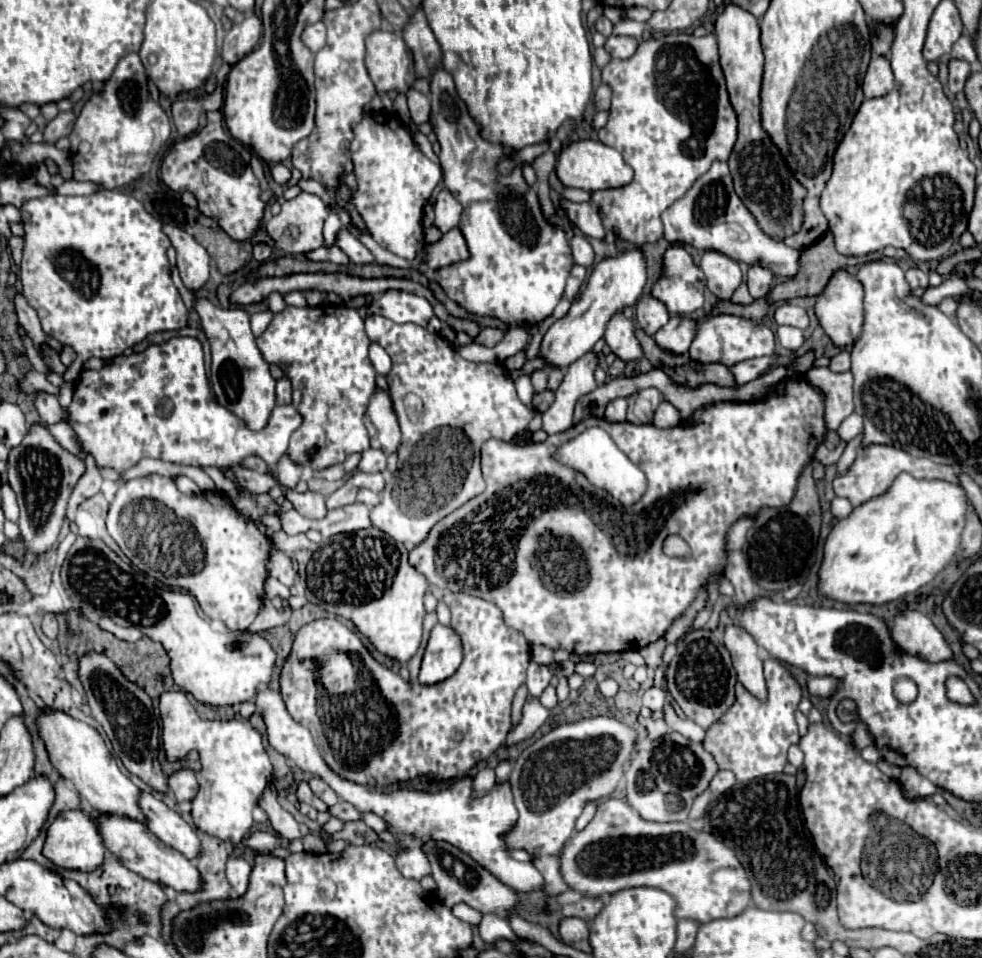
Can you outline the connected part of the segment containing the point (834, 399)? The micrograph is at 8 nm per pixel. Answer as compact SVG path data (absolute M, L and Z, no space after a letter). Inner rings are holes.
M811 368L805 378L825 392L825 422L829 430L837 430L839 424L853 414L853 376L847 372L841 376L841 384L819 384L819 368Z

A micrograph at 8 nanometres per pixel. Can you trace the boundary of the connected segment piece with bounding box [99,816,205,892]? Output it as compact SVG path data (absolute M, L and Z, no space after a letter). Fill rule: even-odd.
M99 816L99 828L109 852L113 852L121 860L121 864L125 864L125 868L139 874L141 878L161 886L171 886L177 892L199 892L203 888L205 882L197 866L181 856L181 852L177 852L175 848L161 842L145 824L121 816Z

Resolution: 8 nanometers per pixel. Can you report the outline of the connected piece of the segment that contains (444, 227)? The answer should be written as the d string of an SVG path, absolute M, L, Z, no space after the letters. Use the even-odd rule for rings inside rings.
M443 188L435 204L435 226L445 234L451 228L459 226L461 214L463 214L463 206L459 204L459 200L449 190Z

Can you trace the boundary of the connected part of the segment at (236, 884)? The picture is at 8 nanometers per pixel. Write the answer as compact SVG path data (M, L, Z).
M231 858L227 864L227 880L235 892L235 896L243 896L249 886L249 876L251 876L251 864L245 862L243 858Z

